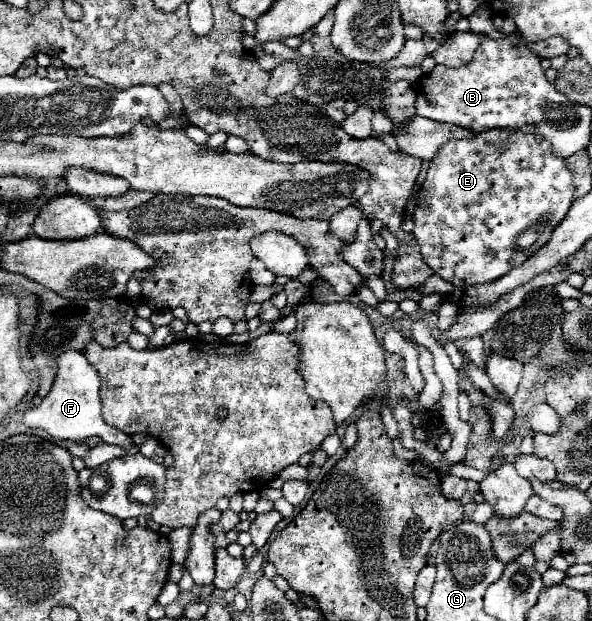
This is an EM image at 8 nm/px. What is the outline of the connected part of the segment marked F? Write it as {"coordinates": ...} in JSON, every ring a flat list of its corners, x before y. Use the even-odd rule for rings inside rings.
{"coordinates":[[64,351,58,357,58,373,54,379,54,385,50,393,42,399,42,403,24,415,24,423,28,427,40,427,54,439,68,439,74,443,84,443,88,437,98,435,104,443,114,443,124,449,132,449,136,443,130,435,116,431,114,427,106,425,100,411,100,375,96,375,96,369,86,361,84,353,80,351]]}

